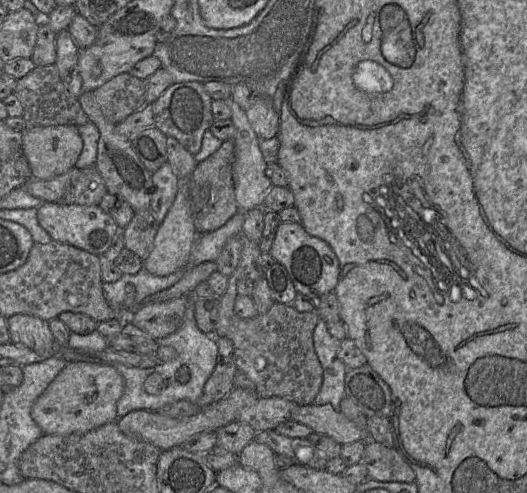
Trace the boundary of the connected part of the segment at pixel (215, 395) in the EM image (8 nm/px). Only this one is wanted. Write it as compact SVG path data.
M217 338L218 355L216 366L203 387L202 395L196 401L205 408L225 398L234 389L234 376L237 367L234 360L232 342L225 338Z

